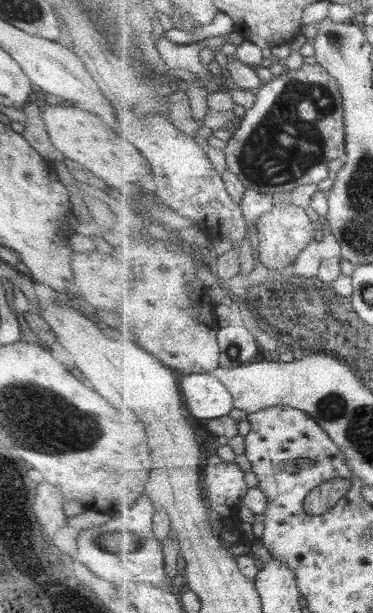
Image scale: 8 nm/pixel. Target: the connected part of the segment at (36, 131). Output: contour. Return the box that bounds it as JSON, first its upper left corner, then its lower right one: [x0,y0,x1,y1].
[20,99,63,162]

